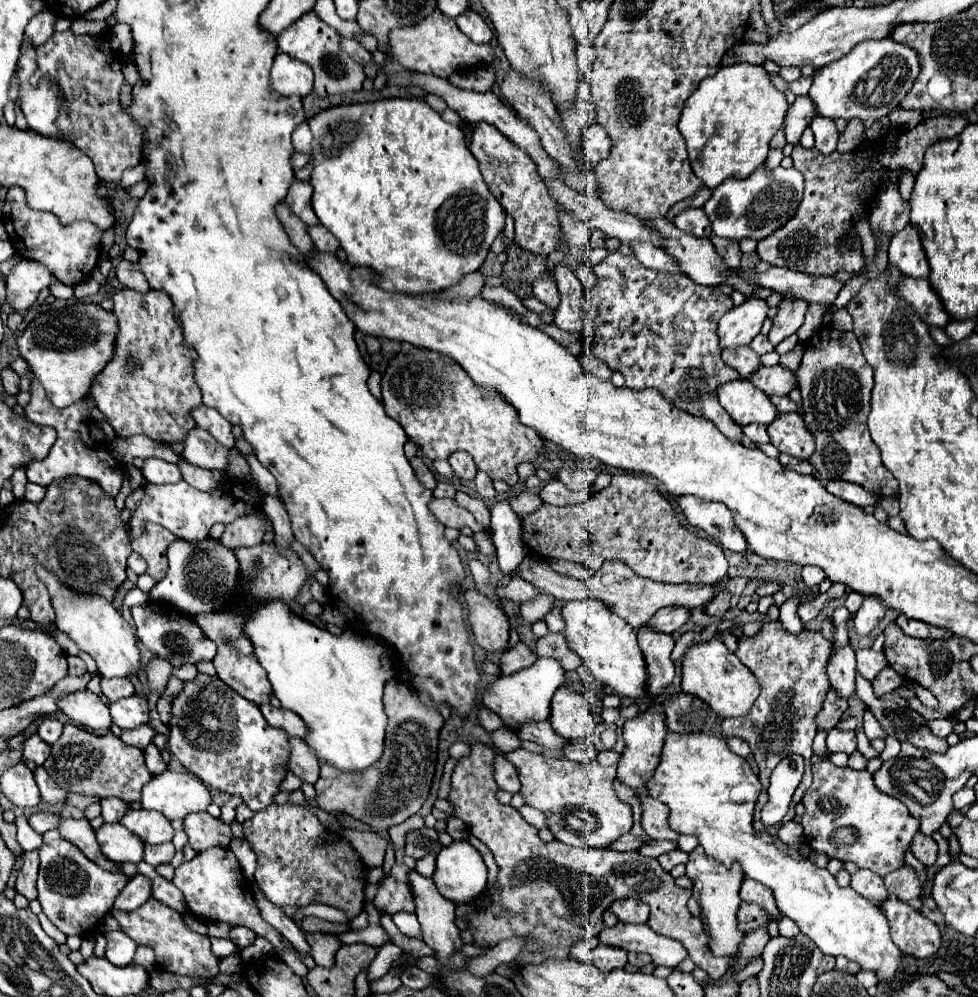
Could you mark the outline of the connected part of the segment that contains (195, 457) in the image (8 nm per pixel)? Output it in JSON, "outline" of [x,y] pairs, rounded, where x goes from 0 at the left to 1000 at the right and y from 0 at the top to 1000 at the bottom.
{"outline":[[[196,429],[188,439],[188,461],[213,469],[213,471],[229,471],[233,467],[233,449],[225,447],[217,435],[211,435],[209,429]]]}

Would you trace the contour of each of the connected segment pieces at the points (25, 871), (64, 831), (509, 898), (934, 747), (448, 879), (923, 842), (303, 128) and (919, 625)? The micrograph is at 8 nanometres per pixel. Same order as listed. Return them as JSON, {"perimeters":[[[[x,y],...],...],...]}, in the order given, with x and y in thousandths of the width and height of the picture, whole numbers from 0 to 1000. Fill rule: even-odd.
{"perimeters":[[[[39,853],[22,855],[20,861],[22,861],[22,869],[16,881],[16,895],[20,895],[29,903],[35,903],[37,901],[37,879],[39,879]]],[[[63,820],[61,826],[59,826],[59,835],[65,843],[74,845],[76,849],[82,851],[82,855],[92,861],[94,865],[98,865],[100,869],[108,871],[108,873],[121,873],[121,867],[117,865],[110,865],[104,855],[102,855],[102,849],[98,845],[98,839],[96,839],[96,832],[92,828],[90,822],[76,822],[76,820]]],[[[483,742],[481,756],[470,760],[464,776],[462,776],[462,792],[458,802],[464,808],[464,818],[470,820],[479,830],[481,837],[485,837],[491,845],[495,845],[501,855],[505,857],[507,867],[511,869],[509,875],[509,889],[503,893],[503,907],[501,911],[493,911],[493,907],[487,907],[489,911],[479,917],[479,927],[485,931],[485,947],[509,947],[511,943],[524,941],[524,939],[540,939],[542,947],[534,951],[536,967],[554,965],[556,961],[579,961],[583,949],[589,941],[603,941],[609,939],[616,933],[616,915],[622,913],[626,903],[634,901],[650,901],[665,909],[665,921],[663,929],[677,937],[695,943],[708,965],[722,973],[728,983],[736,983],[744,971],[748,969],[748,961],[730,959],[724,953],[724,935],[720,933],[720,927],[716,921],[710,921],[706,913],[701,911],[701,905],[708,899],[708,891],[695,891],[689,881],[673,869],[671,861],[661,861],[652,855],[626,855],[626,853],[605,853],[605,851],[589,851],[589,849],[577,849],[575,845],[566,843],[562,847],[554,845],[550,839],[550,832],[540,826],[530,812],[524,808],[513,808],[507,800],[507,794],[511,792],[505,782],[505,760],[507,750],[503,746],[495,746],[489,742]]],[[[879,676],[875,678],[875,698],[888,710],[892,710],[892,716],[904,730],[906,738],[914,738],[916,742],[930,744],[939,750],[945,748],[947,752],[953,754],[963,754],[969,750],[969,744],[965,740],[959,740],[951,734],[947,720],[943,720],[937,712],[928,708],[920,708],[916,704],[896,700],[892,694],[892,686]]],[[[466,843],[446,861],[442,883],[454,901],[464,907],[479,907],[497,893],[499,871],[485,849],[476,843]]],[[[937,837],[935,843],[933,843],[933,857],[947,869],[951,871],[957,861],[959,861],[959,849],[955,845],[953,839],[947,839],[947,837]]],[[[311,120],[303,130],[301,130],[301,134],[299,134],[299,142],[301,142],[301,148],[305,150],[305,152],[311,152],[311,154],[319,154],[319,140],[321,140],[321,136],[319,136],[319,130],[317,130],[317,126],[315,126],[315,120]]],[[[920,616],[916,624],[920,626],[920,630],[928,638],[935,638],[935,640],[953,640],[953,642],[959,642],[959,640],[971,640],[973,638],[969,632],[961,632],[961,630],[955,630],[955,628],[945,628],[945,624],[937,624],[937,622],[924,620],[924,616]]]]}

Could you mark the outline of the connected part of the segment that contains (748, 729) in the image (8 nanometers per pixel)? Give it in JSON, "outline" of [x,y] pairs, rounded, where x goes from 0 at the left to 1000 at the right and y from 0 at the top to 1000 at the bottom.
{"outline":[[[783,624],[777,634],[773,638],[763,638],[759,636],[755,642],[755,650],[753,650],[753,658],[757,660],[757,664],[767,670],[767,674],[773,678],[775,686],[777,686],[777,698],[771,704],[769,712],[759,718],[759,720],[742,720],[738,722],[738,734],[740,738],[755,738],[759,742],[763,742],[767,746],[769,758],[773,760],[775,772],[777,772],[777,784],[779,784],[779,796],[777,802],[773,806],[773,814],[771,814],[771,832],[781,835],[785,832],[787,837],[796,835],[793,830],[781,830],[777,824],[777,810],[783,806],[783,790],[785,790],[785,780],[787,774],[791,772],[791,768],[798,764],[798,760],[793,758],[806,758],[806,756],[820,756],[824,762],[824,772],[820,778],[820,784],[816,790],[826,790],[830,784],[830,776],[828,776],[828,760],[830,760],[830,742],[834,738],[834,726],[832,726],[832,718],[834,714],[840,710],[840,704],[849,692],[849,688],[845,688],[845,666],[849,660],[849,650],[851,644],[845,642],[838,634],[834,632],[820,632],[818,636],[808,636],[798,624]]]}

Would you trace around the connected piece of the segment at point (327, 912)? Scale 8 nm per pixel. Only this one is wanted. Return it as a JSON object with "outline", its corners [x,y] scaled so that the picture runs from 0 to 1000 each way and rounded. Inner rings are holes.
{"outline":[[[316,907],[311,909],[309,910],[309,913],[307,913],[305,917],[301,918],[301,921],[299,922],[303,928],[307,930],[309,923],[315,919],[321,919],[340,926],[358,925],[350,913],[330,907]]]}

